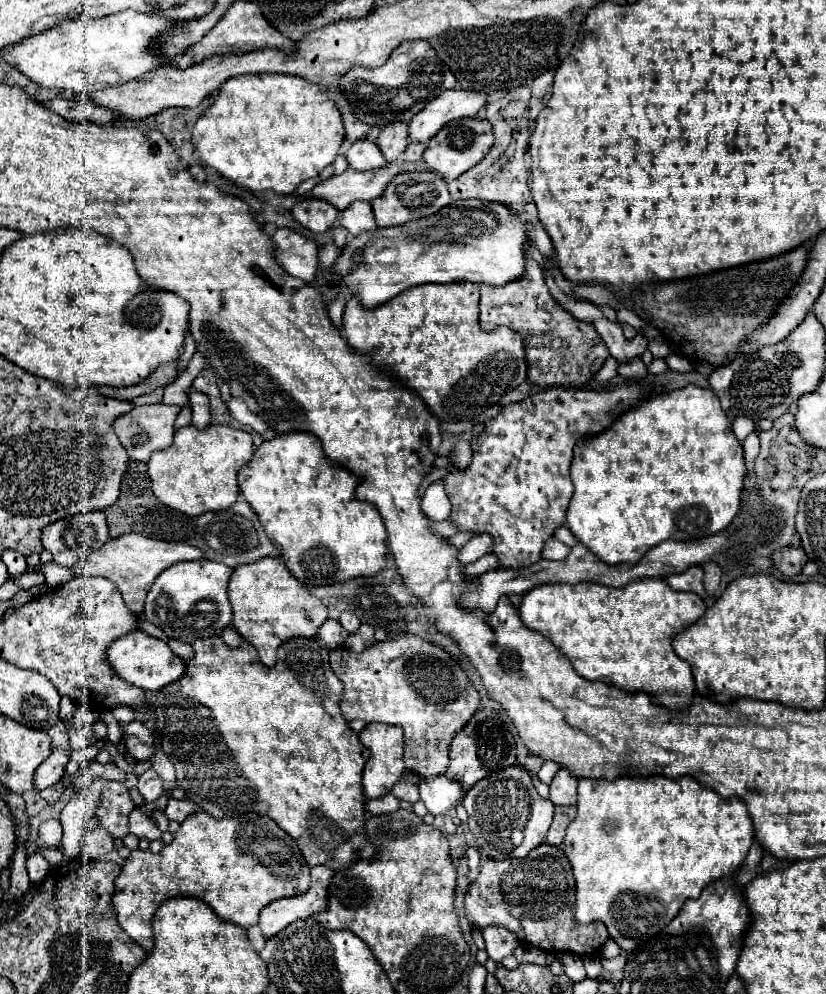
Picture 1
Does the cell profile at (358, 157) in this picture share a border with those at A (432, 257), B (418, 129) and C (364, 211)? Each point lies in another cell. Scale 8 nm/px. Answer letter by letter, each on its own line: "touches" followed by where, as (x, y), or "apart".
A: apart
B: apart
C: apart

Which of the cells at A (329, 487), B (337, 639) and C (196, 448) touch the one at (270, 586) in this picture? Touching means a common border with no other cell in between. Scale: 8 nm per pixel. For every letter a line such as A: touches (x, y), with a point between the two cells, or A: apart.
A: touches (291, 572)
B: touches (320, 625)
C: apart

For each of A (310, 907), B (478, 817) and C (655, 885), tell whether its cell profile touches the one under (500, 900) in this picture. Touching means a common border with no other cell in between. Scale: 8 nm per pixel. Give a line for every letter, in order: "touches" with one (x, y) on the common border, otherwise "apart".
A: apart
B: touches (515, 858)
C: touches (593, 922)

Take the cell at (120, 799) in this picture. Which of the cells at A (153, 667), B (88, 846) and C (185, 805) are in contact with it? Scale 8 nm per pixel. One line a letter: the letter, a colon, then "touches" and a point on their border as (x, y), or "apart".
A: apart
B: touches (107, 831)
C: apart

